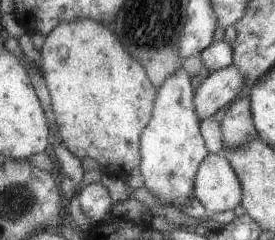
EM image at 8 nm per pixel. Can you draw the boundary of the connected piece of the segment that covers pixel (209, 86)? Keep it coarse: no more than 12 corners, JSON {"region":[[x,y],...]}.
{"region":[[233,65],[210,73],[194,94],[200,121],[230,105],[245,84]]}

